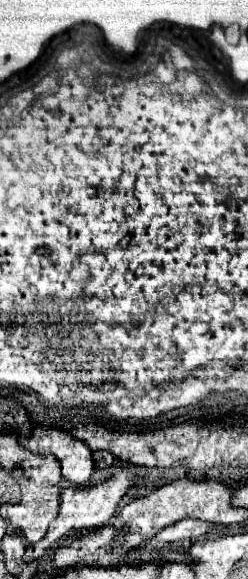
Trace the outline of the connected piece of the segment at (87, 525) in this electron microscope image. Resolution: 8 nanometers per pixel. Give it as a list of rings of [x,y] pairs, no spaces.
[[[116,473],[112,479],[100,483],[100,485],[90,485],[90,487],[68,487],[68,489],[62,489],[60,493],[60,511],[56,515],[56,519],[52,521],[48,533],[44,535],[44,539],[38,543],[38,545],[28,545],[26,553],[24,553],[24,563],[34,563],[34,561],[40,561],[48,547],[52,547],[56,541],[62,543],[64,537],[74,537],[74,535],[80,535],[80,533],[90,533],[98,527],[104,527],[108,525],[108,521],[112,519],[114,511],[116,511],[116,505],[118,501],[122,499],[122,495],[134,485],[138,483],[138,477],[132,475],[132,473]]]

